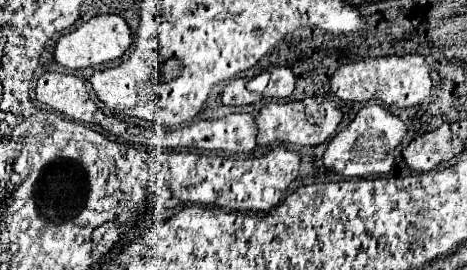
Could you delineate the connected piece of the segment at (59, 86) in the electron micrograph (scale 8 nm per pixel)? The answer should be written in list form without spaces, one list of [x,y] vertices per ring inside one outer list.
[[[46,72],[38,78],[36,86],[36,98],[38,102],[82,122],[82,124],[94,124],[102,126],[106,132],[122,136],[128,128],[124,120],[118,120],[114,116],[106,116],[88,96],[86,88],[80,78],[74,74],[58,74],[58,72]]]

